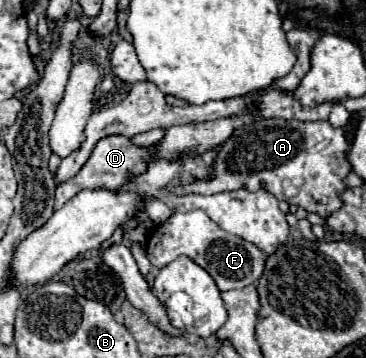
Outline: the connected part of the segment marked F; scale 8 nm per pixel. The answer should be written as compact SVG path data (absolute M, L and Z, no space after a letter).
M204 210L194 212L176 212L162 224L154 226L148 242L146 242L146 256L156 268L164 268L178 256L192 258L198 266L202 266L216 282L220 290L232 290L232 288L246 288L250 284L256 284L266 262L266 254L252 242L238 240L236 236L228 234L220 226L216 226Z

